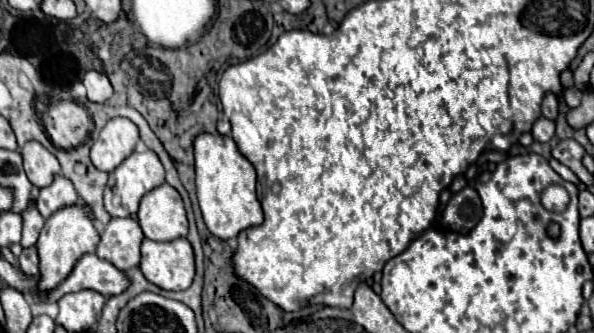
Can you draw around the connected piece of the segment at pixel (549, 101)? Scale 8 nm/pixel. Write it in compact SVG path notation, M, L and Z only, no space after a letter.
M546 94L544 102L542 102L542 114L544 114L544 118L548 118L552 122L558 120L558 100L554 94Z

